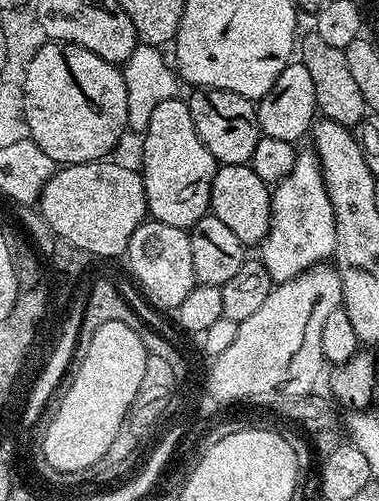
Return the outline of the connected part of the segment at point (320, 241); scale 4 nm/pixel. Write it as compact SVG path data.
M302 150L298 154L291 173L276 183L271 194L269 232L259 244L259 258L267 273L271 273L274 284L278 284L332 260L337 237L335 213L331 197L327 197L321 162L312 150Z

